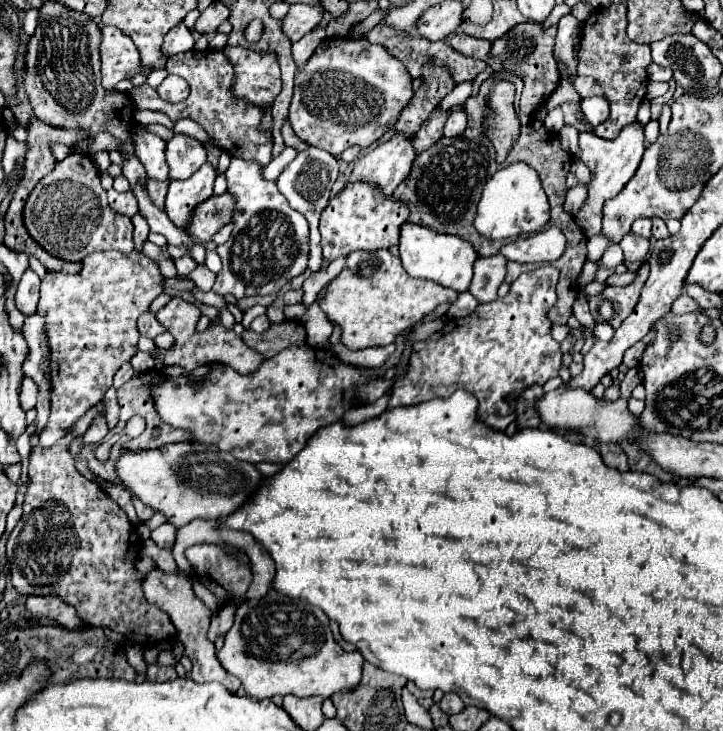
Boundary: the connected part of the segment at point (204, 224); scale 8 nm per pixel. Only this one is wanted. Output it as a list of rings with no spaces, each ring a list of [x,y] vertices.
[[[228,193],[220,197],[210,197],[206,203],[198,205],[198,211],[194,211],[194,219],[190,219],[190,231],[196,235],[202,243],[212,241],[212,235],[226,223],[230,223],[234,199],[228,197]]]

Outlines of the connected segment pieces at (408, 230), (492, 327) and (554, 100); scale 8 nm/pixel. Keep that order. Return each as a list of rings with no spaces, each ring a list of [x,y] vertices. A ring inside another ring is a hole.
[[[404,223],[400,233],[400,259],[412,277],[434,281],[442,287],[452,287],[458,293],[468,291],[472,281],[472,265],[476,261],[476,251],[472,245],[456,235],[440,235],[422,225]]]
[[[542,265],[534,271],[526,271],[510,285],[506,297],[480,305],[468,317],[448,319],[438,333],[434,333],[424,341],[414,343],[410,355],[410,369],[404,379],[396,381],[392,397],[388,401],[388,409],[418,405],[424,401],[432,401],[436,397],[448,399],[456,389],[464,389],[478,399],[478,413],[476,413],[478,421],[482,421],[494,431],[504,431],[516,419],[516,401],[508,403],[508,397],[518,399],[526,387],[544,385],[548,379],[558,377],[562,351],[560,345],[550,335],[552,323],[546,317],[550,307],[554,307],[556,303],[556,291],[554,291],[556,281],[558,281],[558,271],[552,265]]]
[[[562,75],[560,85],[558,85],[558,89],[554,91],[554,95],[550,95],[550,99],[546,101],[546,103],[548,103],[546,107],[548,107],[548,111],[552,111],[556,105],[562,105],[562,103],[566,103],[566,101],[578,103],[578,101],[580,101],[580,95],[574,91],[572,81],[568,81],[568,75]]]

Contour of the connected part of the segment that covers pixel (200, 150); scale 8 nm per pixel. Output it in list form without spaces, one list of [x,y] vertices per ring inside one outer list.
[[[174,135],[166,143],[166,163],[170,167],[170,179],[188,179],[206,163],[206,149],[198,139]]]

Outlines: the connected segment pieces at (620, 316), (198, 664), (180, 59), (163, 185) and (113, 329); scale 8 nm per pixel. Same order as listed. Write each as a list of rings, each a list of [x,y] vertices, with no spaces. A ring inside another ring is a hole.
[[[642,263],[638,273],[636,273],[636,279],[630,285],[626,285],[626,287],[606,287],[602,293],[590,297],[588,303],[590,303],[590,313],[594,315],[594,321],[606,321],[614,329],[618,329],[620,323],[634,311],[634,307],[638,303],[638,297],[640,297],[640,289],[642,289],[646,277],[648,277],[648,263]],[[606,299],[612,301],[612,309],[614,309],[610,319],[602,319],[602,315],[600,315],[600,305]]]
[[[154,569],[150,571],[146,577],[144,577],[144,595],[150,603],[158,605],[164,613],[170,615],[176,631],[178,631],[178,639],[182,641],[184,645],[184,653],[192,659],[192,671],[190,671],[190,677],[196,681],[196,683],[210,683],[210,681],[218,681],[222,683],[230,693],[236,693],[240,689],[240,679],[234,679],[232,675],[228,675],[224,671],[224,667],[218,663],[216,659],[216,649],[214,649],[214,643],[206,637],[208,633],[208,627],[210,627],[210,619],[212,619],[212,611],[194,595],[192,591],[192,583],[190,583],[190,577],[186,573],[162,573],[160,569]]]
[[[192,49],[188,53],[172,55],[166,63],[166,71],[176,73],[182,79],[186,79],[186,83],[190,85],[190,95],[180,103],[168,103],[168,101],[160,99],[156,89],[152,89],[150,85],[142,85],[142,87],[136,87],[128,93],[134,107],[160,111],[160,113],[168,115],[172,121],[188,117],[188,119],[196,121],[208,133],[210,145],[230,153],[232,157],[240,157],[246,161],[258,161],[262,167],[270,163],[270,159],[272,159],[270,157],[272,133],[260,129],[260,123],[262,123],[262,117],[266,111],[232,93],[234,69],[222,51],[212,51],[212,49],[196,51],[196,49]]]
[[[148,179],[146,181],[146,189],[150,191],[150,199],[154,201],[156,207],[162,209],[162,203],[164,203],[164,197],[166,197],[166,189],[168,189],[168,181],[154,181],[154,179]]]
[[[102,251],[88,255],[82,263],[78,275],[46,273],[40,287],[38,315],[46,317],[52,369],[52,413],[40,435],[42,447],[50,447],[62,431],[70,429],[78,417],[102,401],[114,373],[138,351],[138,317],[162,293],[160,269],[144,253],[118,255],[118,251]]]

